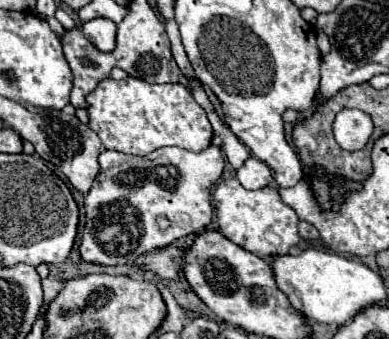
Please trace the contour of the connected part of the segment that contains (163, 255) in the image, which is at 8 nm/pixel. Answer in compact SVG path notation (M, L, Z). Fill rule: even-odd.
M175 246L155 250L145 256L143 268L155 272L157 276L161 276L165 280L175 280L177 272L183 268L183 250L179 250Z

